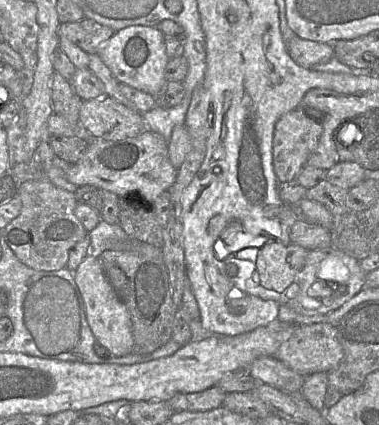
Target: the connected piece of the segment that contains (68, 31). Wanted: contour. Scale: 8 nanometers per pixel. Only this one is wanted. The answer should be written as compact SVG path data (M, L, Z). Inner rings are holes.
M89 18L61 23L58 29L59 38L70 40L88 54L98 54L114 34L113 29Z

